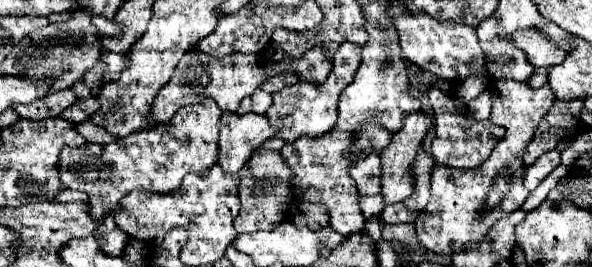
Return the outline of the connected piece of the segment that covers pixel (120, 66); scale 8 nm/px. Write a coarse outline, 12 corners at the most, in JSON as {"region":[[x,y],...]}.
{"region":[[101,50],[105,64],[101,86],[115,82],[131,64],[129,54]]}

